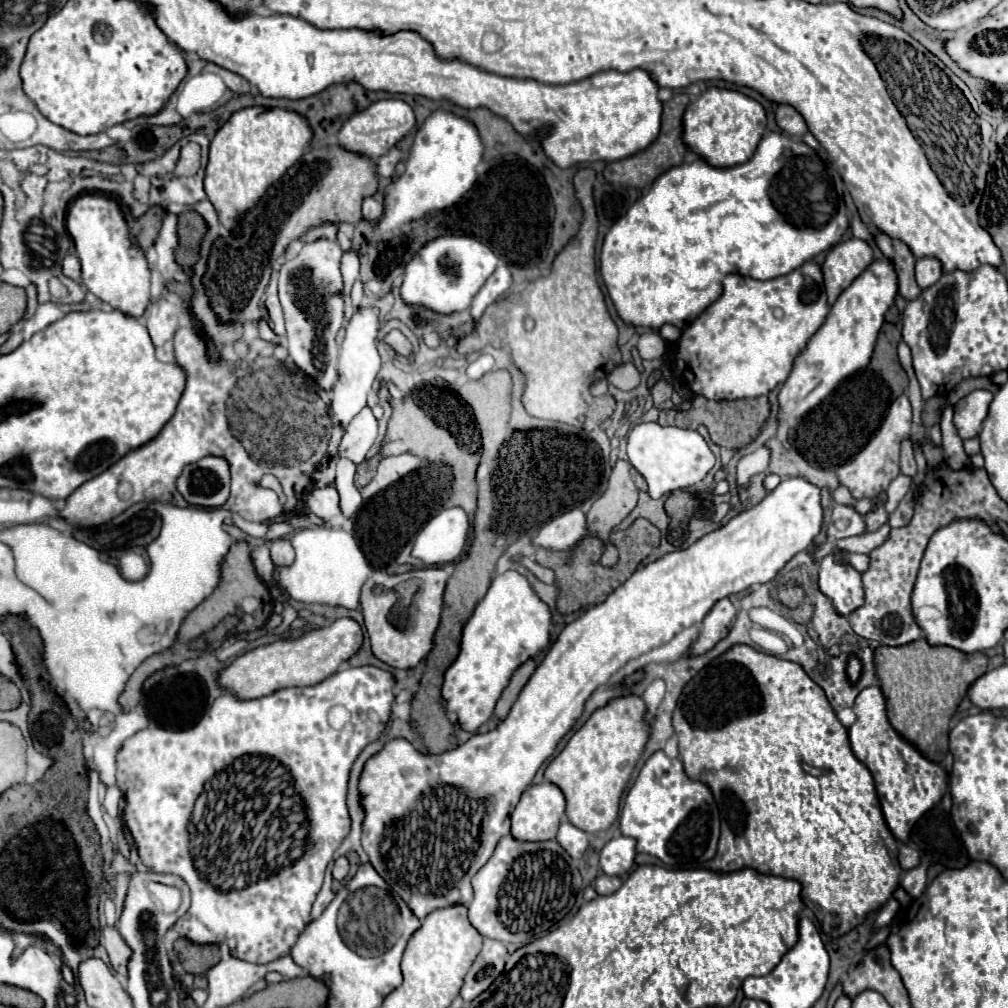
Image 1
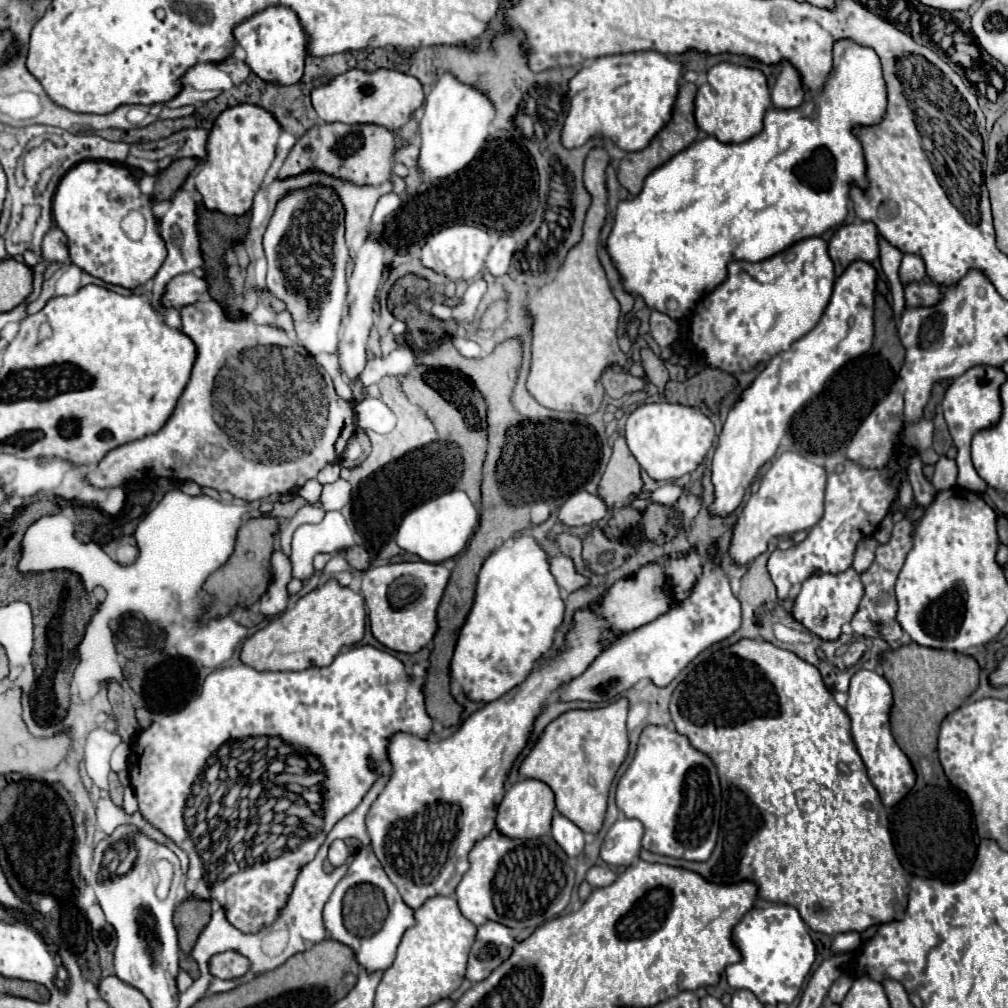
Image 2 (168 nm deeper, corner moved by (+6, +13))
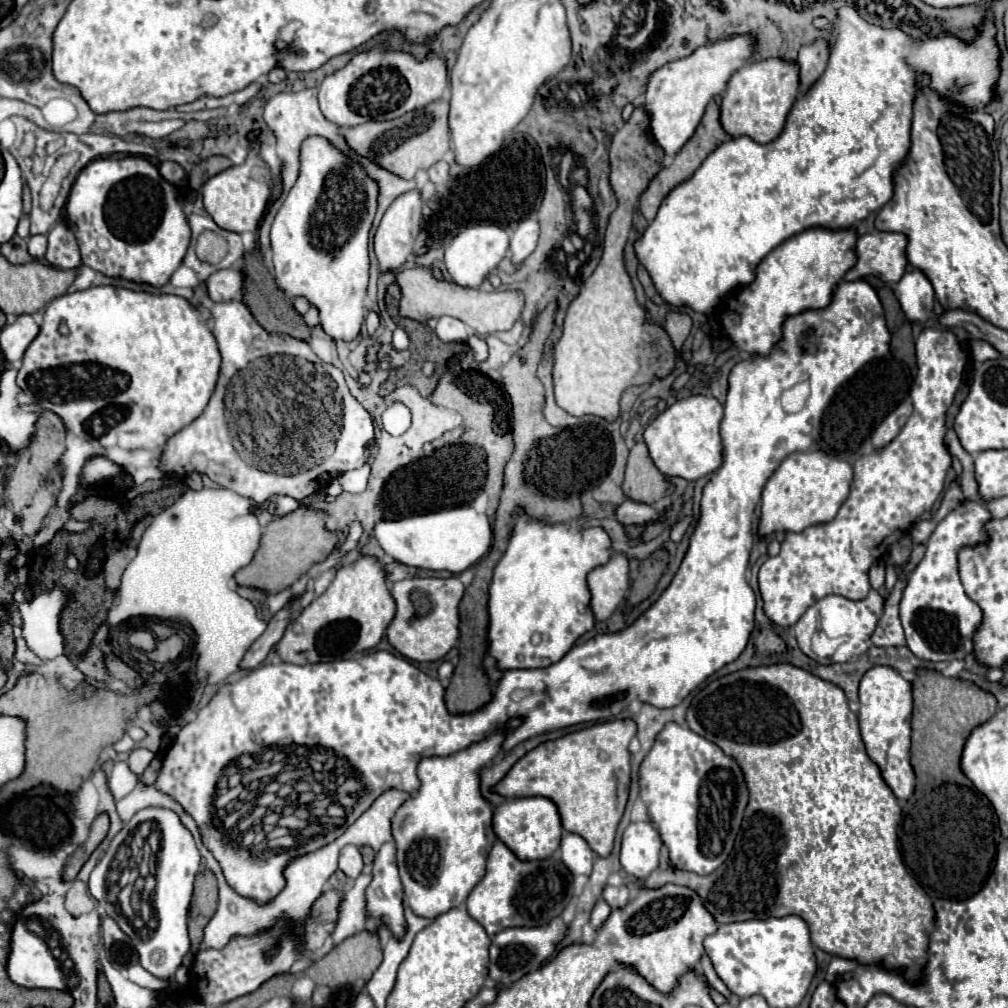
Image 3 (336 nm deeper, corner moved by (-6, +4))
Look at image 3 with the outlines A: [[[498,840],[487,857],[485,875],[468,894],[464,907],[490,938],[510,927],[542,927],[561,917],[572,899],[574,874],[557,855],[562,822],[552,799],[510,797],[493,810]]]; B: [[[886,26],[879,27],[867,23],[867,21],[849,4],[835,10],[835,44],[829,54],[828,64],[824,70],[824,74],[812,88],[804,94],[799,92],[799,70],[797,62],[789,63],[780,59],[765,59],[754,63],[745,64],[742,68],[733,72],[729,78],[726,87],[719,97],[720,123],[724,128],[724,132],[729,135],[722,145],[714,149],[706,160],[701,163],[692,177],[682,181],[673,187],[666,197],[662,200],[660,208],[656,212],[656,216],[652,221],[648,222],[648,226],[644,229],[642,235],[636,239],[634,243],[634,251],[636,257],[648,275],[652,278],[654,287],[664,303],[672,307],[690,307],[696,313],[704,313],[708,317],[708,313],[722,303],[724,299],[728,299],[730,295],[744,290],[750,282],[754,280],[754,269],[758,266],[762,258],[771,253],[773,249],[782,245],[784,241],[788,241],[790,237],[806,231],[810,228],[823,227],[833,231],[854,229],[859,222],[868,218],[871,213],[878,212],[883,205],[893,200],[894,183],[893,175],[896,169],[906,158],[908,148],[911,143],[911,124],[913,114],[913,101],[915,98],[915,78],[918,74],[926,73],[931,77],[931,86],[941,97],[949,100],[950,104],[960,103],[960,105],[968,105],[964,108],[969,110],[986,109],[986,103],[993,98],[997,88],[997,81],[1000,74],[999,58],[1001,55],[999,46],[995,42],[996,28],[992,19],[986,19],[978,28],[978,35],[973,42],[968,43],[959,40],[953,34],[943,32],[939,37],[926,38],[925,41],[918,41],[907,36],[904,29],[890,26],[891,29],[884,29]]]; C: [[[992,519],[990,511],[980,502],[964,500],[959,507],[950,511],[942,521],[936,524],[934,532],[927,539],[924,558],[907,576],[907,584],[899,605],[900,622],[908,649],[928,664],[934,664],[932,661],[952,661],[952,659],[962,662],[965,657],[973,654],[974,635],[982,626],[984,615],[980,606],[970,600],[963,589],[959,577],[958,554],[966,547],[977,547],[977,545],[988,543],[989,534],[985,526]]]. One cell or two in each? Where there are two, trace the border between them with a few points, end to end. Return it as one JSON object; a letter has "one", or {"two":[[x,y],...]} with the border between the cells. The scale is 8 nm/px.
{"A":{"two":[[498,840],[501,840],[519,858],[523,859],[535,860],[556,854]]},"B":{"two":[[800,93],[789,108],[783,128],[772,140],[760,143],[744,135],[729,138]]},"C":"one"}

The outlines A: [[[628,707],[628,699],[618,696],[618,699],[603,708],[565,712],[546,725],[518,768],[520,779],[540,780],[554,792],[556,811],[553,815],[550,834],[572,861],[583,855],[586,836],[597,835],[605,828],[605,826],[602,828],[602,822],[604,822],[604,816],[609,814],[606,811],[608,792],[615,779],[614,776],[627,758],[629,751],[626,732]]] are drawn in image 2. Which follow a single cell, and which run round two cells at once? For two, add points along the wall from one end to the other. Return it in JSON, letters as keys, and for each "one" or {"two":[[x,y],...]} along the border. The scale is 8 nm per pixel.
{"A":{"two":[[556,811],[567,817],[586,835]]}}

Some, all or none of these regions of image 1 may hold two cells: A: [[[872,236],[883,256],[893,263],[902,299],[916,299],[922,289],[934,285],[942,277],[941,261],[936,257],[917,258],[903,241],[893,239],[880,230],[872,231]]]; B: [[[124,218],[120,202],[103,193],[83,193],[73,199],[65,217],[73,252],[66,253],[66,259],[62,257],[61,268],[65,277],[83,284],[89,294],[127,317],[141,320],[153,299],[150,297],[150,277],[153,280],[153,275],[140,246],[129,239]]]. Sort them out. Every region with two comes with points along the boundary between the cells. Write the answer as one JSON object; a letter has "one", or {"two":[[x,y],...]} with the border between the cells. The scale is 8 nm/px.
{"A":{"two":[[917,258],[914,266],[914,277],[921,289]]},"B":{"two":[[73,251],[80,262],[80,282]]}}

